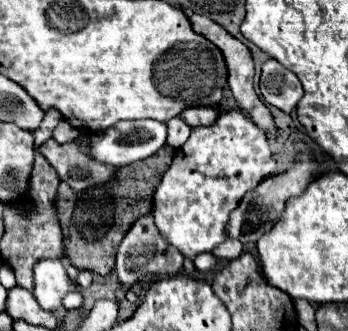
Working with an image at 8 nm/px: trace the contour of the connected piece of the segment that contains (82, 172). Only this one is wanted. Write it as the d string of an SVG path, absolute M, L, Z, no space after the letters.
M48 140L40 148L46 160L56 168L62 182L66 182L72 190L84 192L86 188L102 186L114 180L118 168L94 160L88 152L80 148L80 140L58 144L56 140Z

